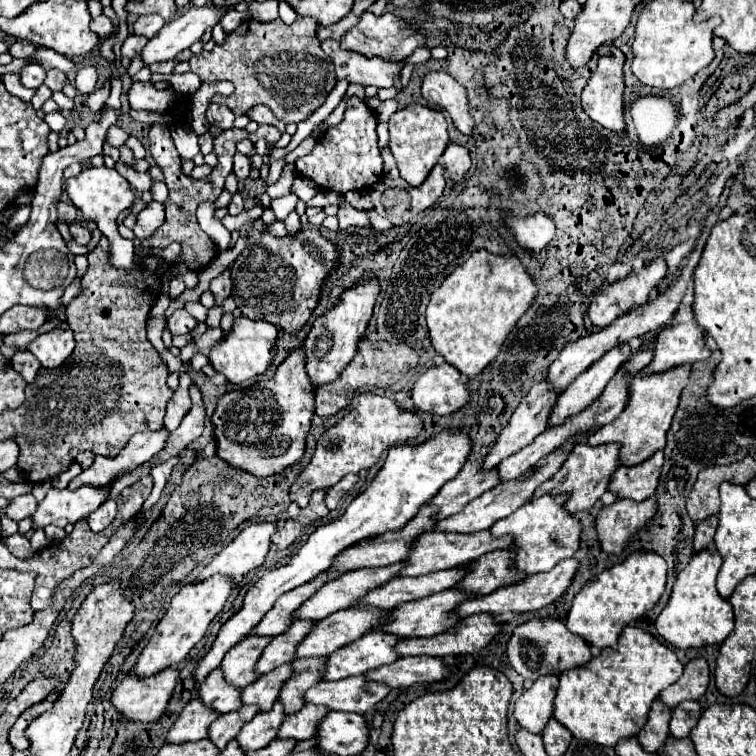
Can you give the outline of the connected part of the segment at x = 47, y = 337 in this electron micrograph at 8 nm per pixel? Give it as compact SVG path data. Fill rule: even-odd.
M53 328L45 334L39 334L27 346L27 350L37 356L37 360L41 362L43 368L61 366L67 360L67 356L71 356L73 348L75 348L75 338L69 328L67 330Z

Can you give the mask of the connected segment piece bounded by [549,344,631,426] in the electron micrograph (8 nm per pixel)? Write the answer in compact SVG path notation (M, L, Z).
M629 344L615 346L615 350L609 350L607 354L603 354L603 358L599 358L599 362L593 362L587 368L587 372L579 374L579 378L575 378L575 382L571 382L571 386L567 386L567 390L559 396L557 406L553 408L549 426L561 424L565 418L585 410L595 398L599 398L599 394L603 392L607 382L615 376L619 366L629 356L631 356Z

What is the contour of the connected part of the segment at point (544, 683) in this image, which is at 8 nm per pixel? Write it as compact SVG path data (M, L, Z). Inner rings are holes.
M545 676L535 680L515 702L513 716L517 718L517 724L531 734L541 734L545 724L553 716L553 700L557 694L559 678L557 676Z

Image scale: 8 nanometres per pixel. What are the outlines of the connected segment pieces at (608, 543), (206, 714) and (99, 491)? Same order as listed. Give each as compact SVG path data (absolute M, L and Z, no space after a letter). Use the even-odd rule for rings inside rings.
M655 496L635 502L621 498L605 506L597 516L597 534L607 554L621 554L631 542L633 534L643 530L657 514Z
M193 698L185 706L185 710L181 712L181 716L173 724L173 728L169 730L167 742L195 742L195 740L207 738L209 726L217 716L219 716L217 710L203 706L201 698Z
M81 486L77 490L49 488L45 500L33 514L33 528L45 528L49 524L65 528L95 512L107 498L111 486Z

